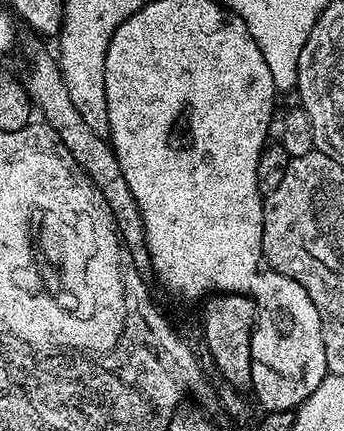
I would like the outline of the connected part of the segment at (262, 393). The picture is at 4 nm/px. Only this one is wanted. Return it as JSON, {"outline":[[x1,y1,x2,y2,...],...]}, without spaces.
{"outline":[[273,270,259,271,254,280,252,299,256,315,252,330,250,388,259,406,267,413,293,413,328,374,316,302,308,298,308,290,304,290,300,282]]}

